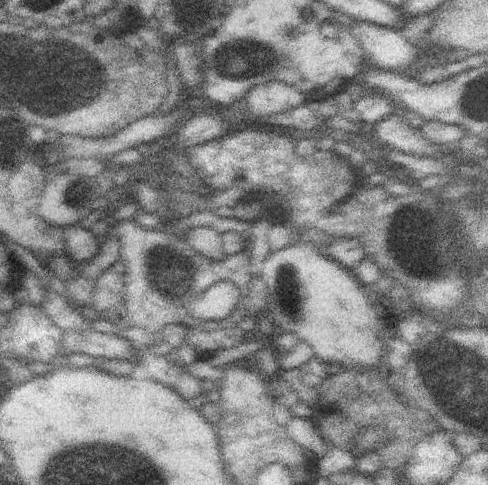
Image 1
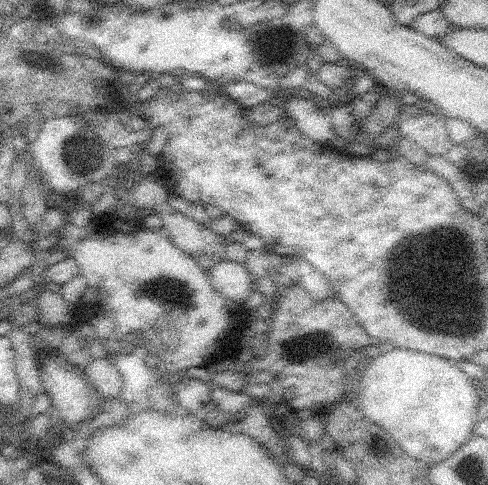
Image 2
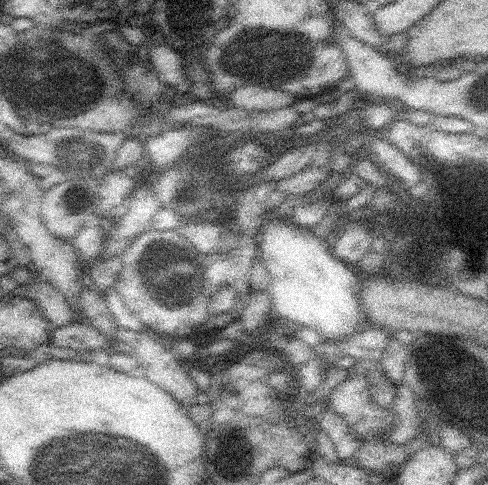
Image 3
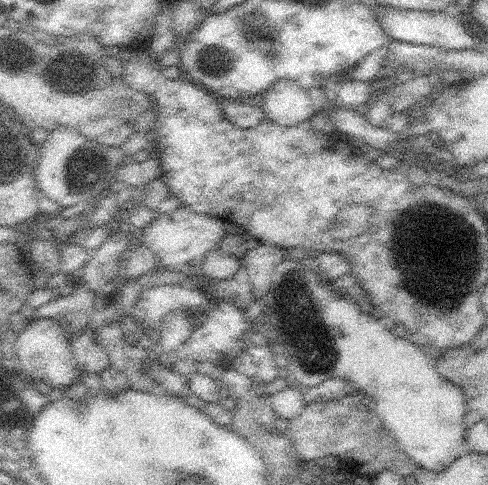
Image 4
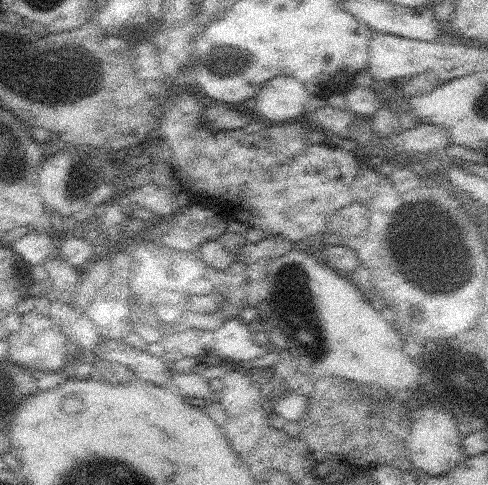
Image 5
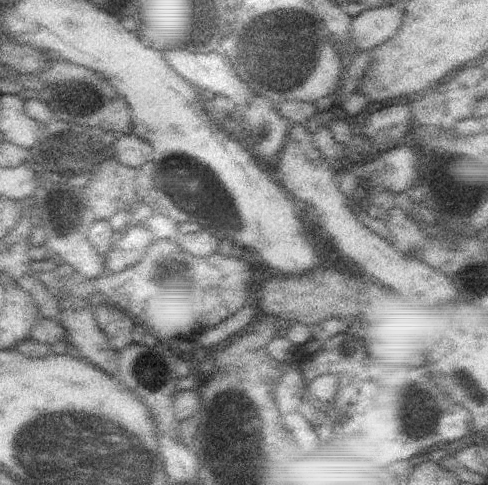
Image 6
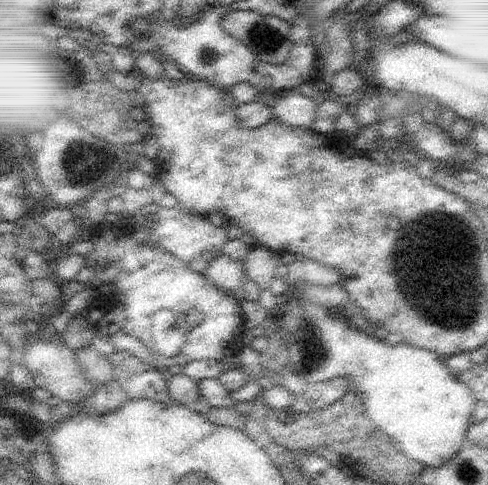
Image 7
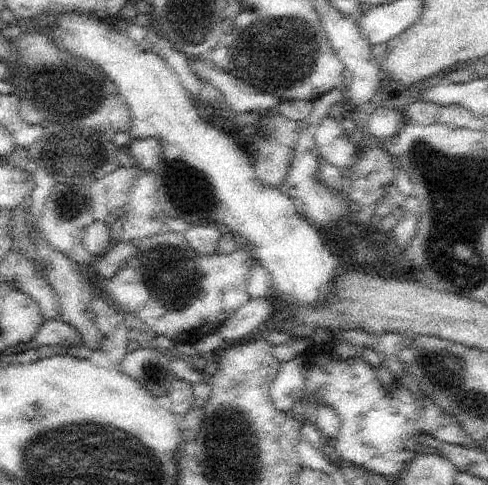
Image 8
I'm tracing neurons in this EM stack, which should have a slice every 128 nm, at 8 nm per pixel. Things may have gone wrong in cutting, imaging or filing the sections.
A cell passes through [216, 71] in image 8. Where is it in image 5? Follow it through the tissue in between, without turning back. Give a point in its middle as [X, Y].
[284, 100]

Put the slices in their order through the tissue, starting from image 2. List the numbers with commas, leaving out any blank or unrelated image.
2, 7, 4, 5, 1, 3, 8, 6

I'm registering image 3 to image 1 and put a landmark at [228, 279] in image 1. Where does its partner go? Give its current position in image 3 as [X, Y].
[228, 279]

